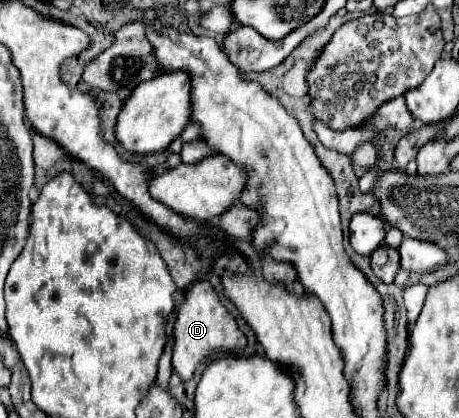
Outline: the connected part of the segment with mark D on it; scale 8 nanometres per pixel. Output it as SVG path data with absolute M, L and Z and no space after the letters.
M200 280L194 282L186 294L184 302L180 304L176 312L176 324L174 324L174 354L172 354L172 368L174 372L186 382L192 378L196 366L206 360L212 352L218 350L234 350L246 346L246 336L238 330L236 320L232 314L224 308L224 304L218 300L214 288L210 282Z

